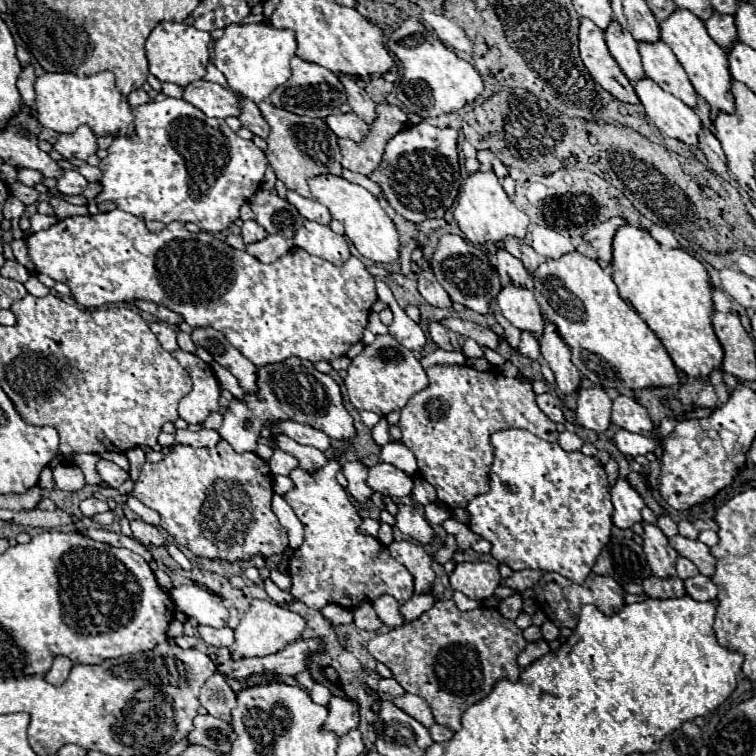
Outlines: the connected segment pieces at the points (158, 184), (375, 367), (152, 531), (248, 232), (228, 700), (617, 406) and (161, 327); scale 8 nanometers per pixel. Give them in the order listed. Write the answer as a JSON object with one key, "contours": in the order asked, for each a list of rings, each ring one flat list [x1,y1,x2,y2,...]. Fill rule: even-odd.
{"contours":[[[165,98,161,102,149,102,149,104,143,104,143,106,137,106,133,108,133,116,135,116,135,136,127,136,127,138,115,138,113,144,107,148,107,156,101,160,99,168,103,172,103,178,101,178,101,194,97,198,91,200,91,204,97,204,97,202,103,202,103,200,111,200,117,204,119,210,125,210,125,212,131,212,135,216,141,216,145,220,161,220,163,224,169,224,173,220,177,222,195,222,201,230,205,232,223,232,229,224,233,224,237,218,239,218,239,208,259,190,261,182,263,182,263,174,265,174,265,166,267,166,267,158,265,154,251,142,251,140,243,140,239,138,227,124,225,120,221,118,209,118,205,116,199,108,195,108,193,104,185,102,185,100,177,100,177,98]],[[389,334,377,336,371,346,365,346,363,352,353,358,345,378,345,388,351,404,357,410,371,410,379,416,399,412,409,402,409,398,423,390,427,384,429,378,417,356,407,348,401,348,401,344,397,344,397,340,393,340]],[[141,518,131,520,131,530,133,530,133,538,139,540,143,546,165,546,163,534,155,526,143,522]],[[247,220,241,228,241,236,243,236,243,242,245,244,251,244,251,242,259,242,267,236,267,232,255,222,255,220]],[[213,674,201,686,201,706,215,718,227,722,231,720,231,710,237,706,237,696,221,674]],[[617,396,613,400,611,422,623,430,645,434,645,436,651,434,651,430,653,430,653,422,651,422,647,410,629,396]],[[153,322,151,330,153,330,153,334,157,336,157,340,161,342,161,346,167,352,175,352,179,348,179,344,177,344,177,332,171,326,167,326,163,322]]]}

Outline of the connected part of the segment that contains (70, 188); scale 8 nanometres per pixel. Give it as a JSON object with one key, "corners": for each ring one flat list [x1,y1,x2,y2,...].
{"corners":[[67,170,63,174,63,178,57,180,57,190,65,196,73,196,73,194,83,194,87,186,87,180,77,172,77,170]]}

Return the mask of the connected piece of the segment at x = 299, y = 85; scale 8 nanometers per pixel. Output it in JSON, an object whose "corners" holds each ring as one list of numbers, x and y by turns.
{"corners":[[299,56,291,58,291,78,273,90,269,100,277,108,283,108,287,112,301,114,301,116,311,116,311,118,327,118,329,114,337,114,339,106,347,102,345,88,339,82,337,74,333,74,317,64,305,62]]}

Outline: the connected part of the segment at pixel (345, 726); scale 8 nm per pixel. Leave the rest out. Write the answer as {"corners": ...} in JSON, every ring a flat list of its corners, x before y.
{"corners":[[333,696,329,700,327,710,329,710,329,716,323,724,323,730,329,730,337,736,343,736,349,730,357,728,357,724,359,724,359,706,353,700,349,700,345,696]]}

